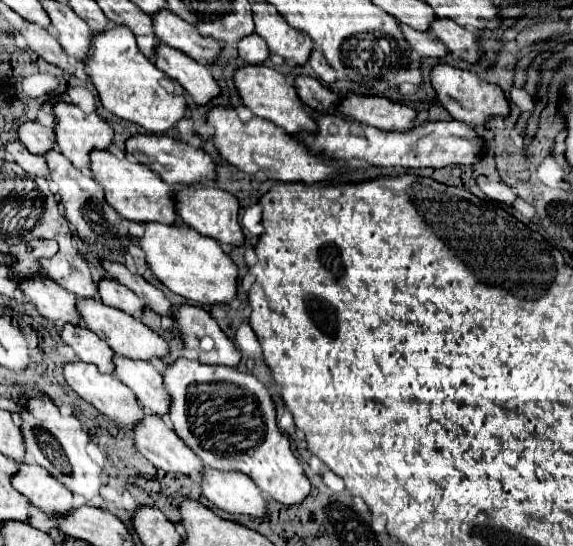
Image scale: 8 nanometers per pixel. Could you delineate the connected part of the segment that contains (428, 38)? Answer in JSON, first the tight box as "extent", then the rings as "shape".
{"extent":[400,25,448,59],"shape":[[[400,25],[402,33],[406,37],[406,41],[412,45],[412,49],[420,55],[420,57],[432,57],[432,59],[444,59],[448,55],[446,45],[442,45],[442,41],[438,41],[432,33],[422,33],[422,31],[414,31],[408,25]]]}

